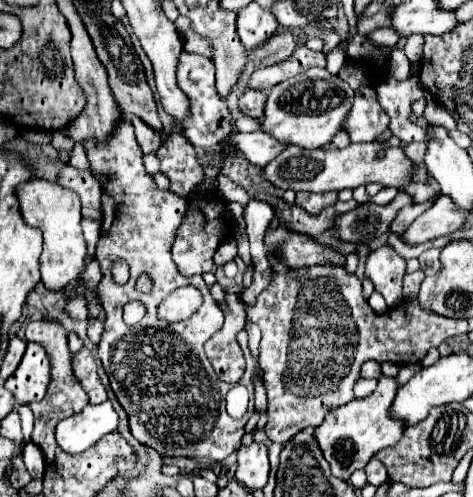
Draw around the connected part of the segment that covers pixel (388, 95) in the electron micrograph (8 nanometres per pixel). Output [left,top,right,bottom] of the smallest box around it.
[378,76,428,142]

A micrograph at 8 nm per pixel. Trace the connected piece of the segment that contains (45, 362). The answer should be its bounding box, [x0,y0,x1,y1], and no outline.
[6,342,50,404]

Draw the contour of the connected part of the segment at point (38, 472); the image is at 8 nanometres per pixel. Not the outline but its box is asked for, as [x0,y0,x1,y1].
[22,442,46,478]

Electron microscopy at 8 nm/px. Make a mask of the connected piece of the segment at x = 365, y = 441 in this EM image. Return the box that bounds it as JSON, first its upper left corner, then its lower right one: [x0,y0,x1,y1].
[314,376,404,480]

